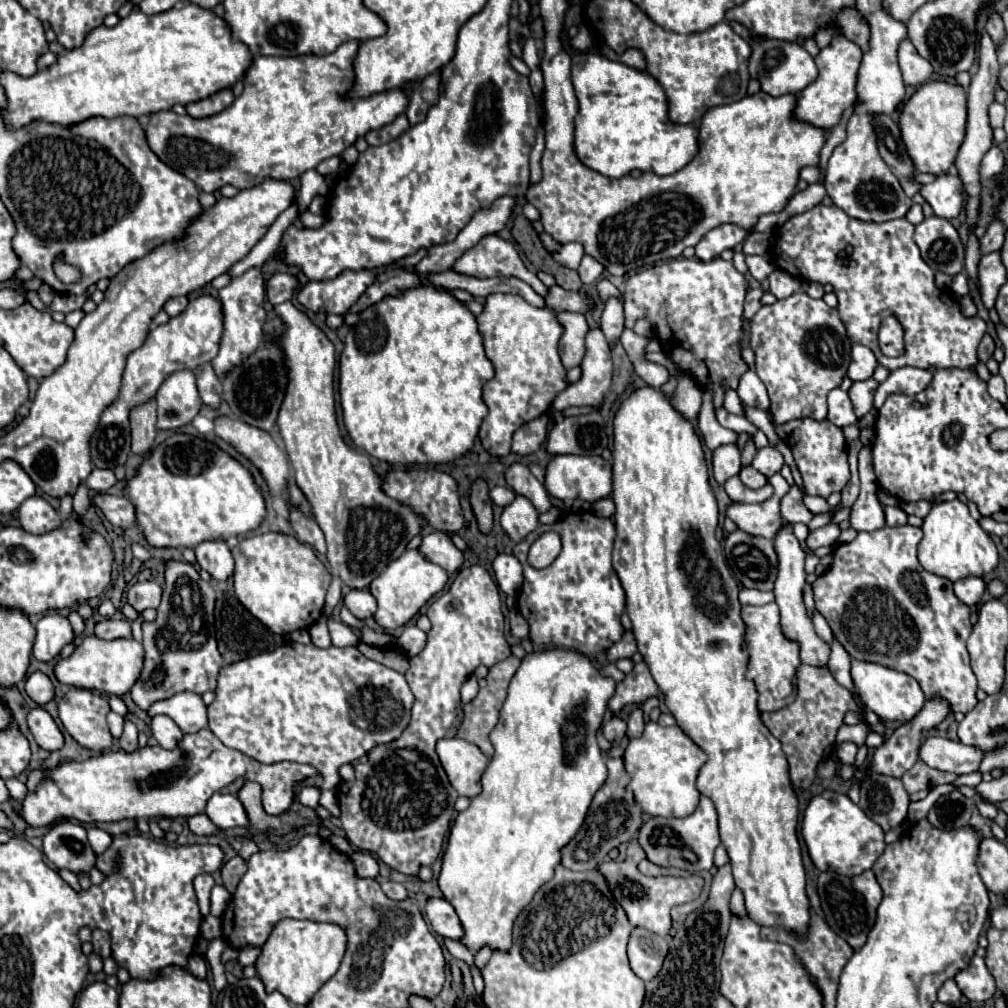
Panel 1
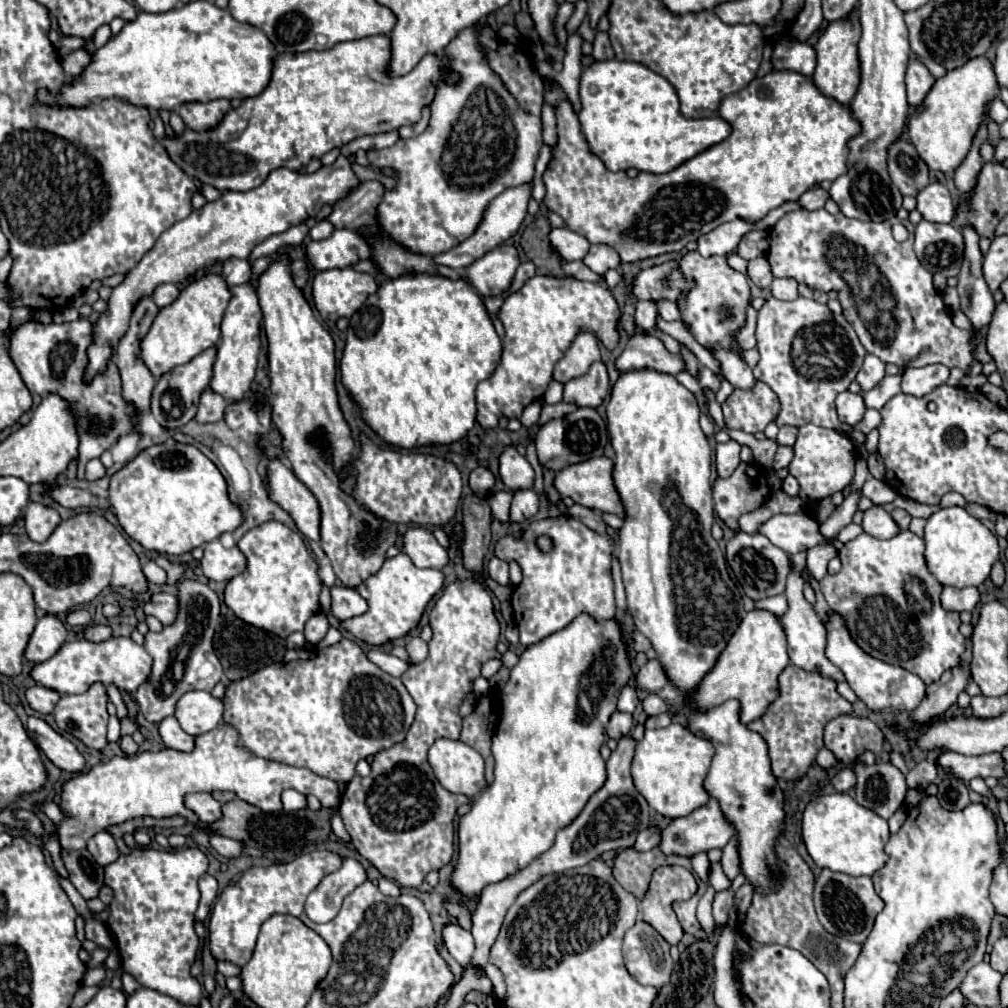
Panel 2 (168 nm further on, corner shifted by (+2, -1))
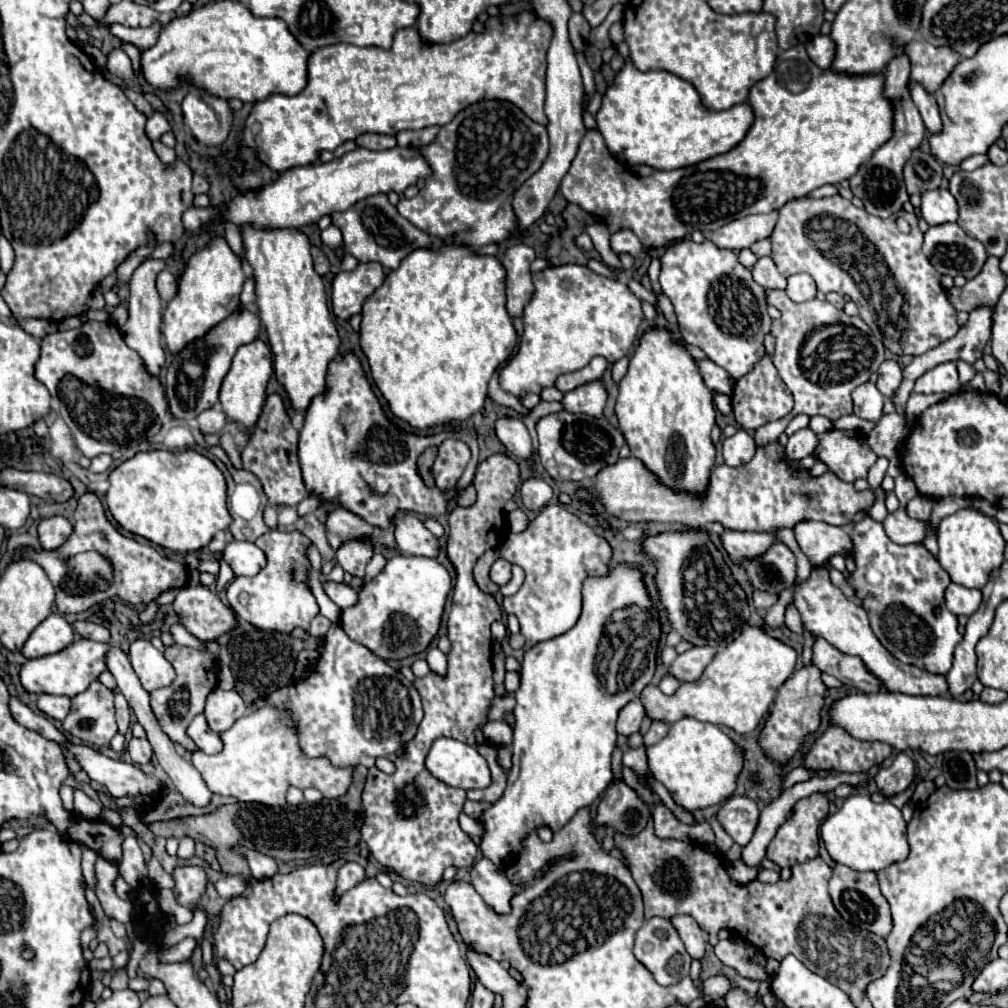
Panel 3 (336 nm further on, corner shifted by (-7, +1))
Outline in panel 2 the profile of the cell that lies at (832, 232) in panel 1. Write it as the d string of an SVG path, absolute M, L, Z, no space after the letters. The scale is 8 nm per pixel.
M800 208L784 214L770 230L768 262L776 278L788 276L800 284L810 286L812 290L824 288L836 290L844 316L856 330L862 346L866 348L868 354L878 356L884 364L896 364L900 370L906 366L926 366L926 364L944 364L948 368L968 370L974 360L972 356L974 348L980 342L980 332L974 332L974 328L960 330L954 326L940 292L932 284L932 274L926 268L922 268L912 250L914 242L912 222L904 220L902 224L908 228L910 238L906 242L896 242L892 238L892 228L888 220L862 222L846 218L842 212L830 214L824 208L808 212Z

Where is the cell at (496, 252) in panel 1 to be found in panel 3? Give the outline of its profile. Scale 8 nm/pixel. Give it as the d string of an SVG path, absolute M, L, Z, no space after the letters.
M525 244L511 246L501 258L507 270L507 312L511 318L521 318L525 304L533 298L535 288L529 266L535 258L535 250Z

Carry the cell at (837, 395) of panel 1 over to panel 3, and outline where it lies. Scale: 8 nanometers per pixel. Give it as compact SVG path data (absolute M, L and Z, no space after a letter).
M865 382L853 390L855 414L863 420L877 422L883 416L883 400L885 396L877 390L873 382Z

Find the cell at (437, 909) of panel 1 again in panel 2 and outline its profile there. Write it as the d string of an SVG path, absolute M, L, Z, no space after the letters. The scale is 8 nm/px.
M448 922L442 928L442 940L448 948L448 952L466 968L470 966L470 958L474 952L474 938L470 930L464 930L460 924Z

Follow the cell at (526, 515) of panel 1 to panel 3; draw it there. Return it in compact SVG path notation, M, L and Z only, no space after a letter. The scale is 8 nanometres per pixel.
M529 478L529 480L525 480L521 484L519 494L521 494L521 502L529 510L541 510L543 506L549 504L549 500L553 496L553 490L551 490L551 486L545 480L541 480L541 478Z

